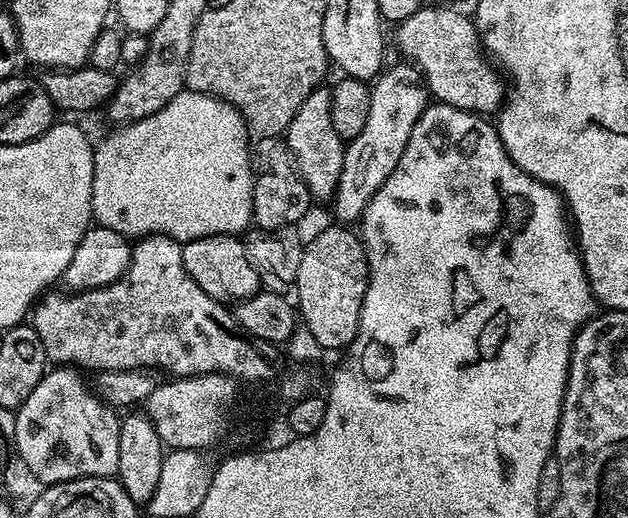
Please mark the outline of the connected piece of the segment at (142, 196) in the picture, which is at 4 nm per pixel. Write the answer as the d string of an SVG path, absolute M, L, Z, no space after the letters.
M185 90L177 94L174 98L170 98L170 102L166 102L166 106L162 106L162 110L158 110L141 120L134 120L130 124L117 127L112 131L116 132L110 133L101 144L97 143L94 148L92 215L99 227L109 228L129 238L162 234L163 236L169 236L181 242L187 242L189 240L197 240L198 238L206 238L207 236L240 234L253 223L252 185L254 183L254 171L252 172L252 160L248 157L250 137L248 135L248 125L241 118L240 111L234 106L230 106L226 101L220 100L216 96L207 96L201 92Z

